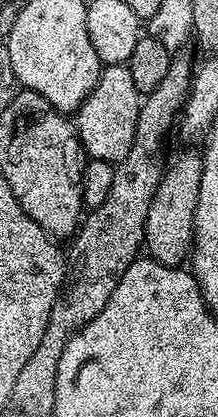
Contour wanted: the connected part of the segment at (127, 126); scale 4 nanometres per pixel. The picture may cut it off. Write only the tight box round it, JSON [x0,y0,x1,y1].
[76,64,143,163]

